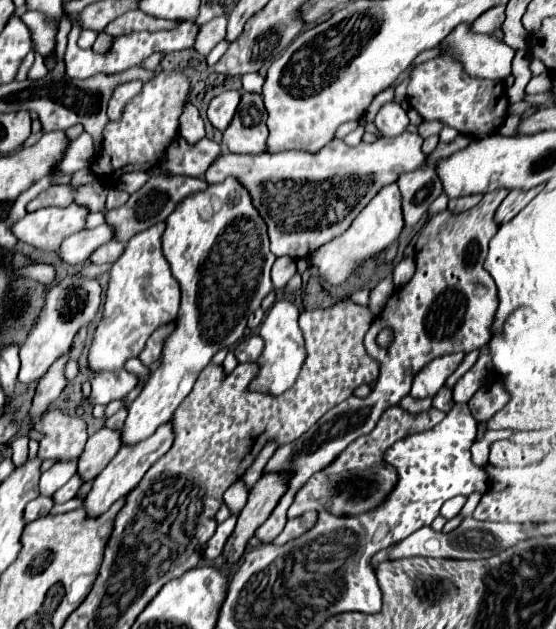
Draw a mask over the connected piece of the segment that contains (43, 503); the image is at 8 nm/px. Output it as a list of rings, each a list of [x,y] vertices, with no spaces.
[[[36,497],[34,501],[30,501],[28,505],[26,505],[26,511],[24,511],[24,521],[28,523],[28,521],[34,521],[34,519],[38,519],[38,517],[42,517],[42,515],[48,515],[50,513],[50,509],[52,509],[52,499],[50,497]]]

